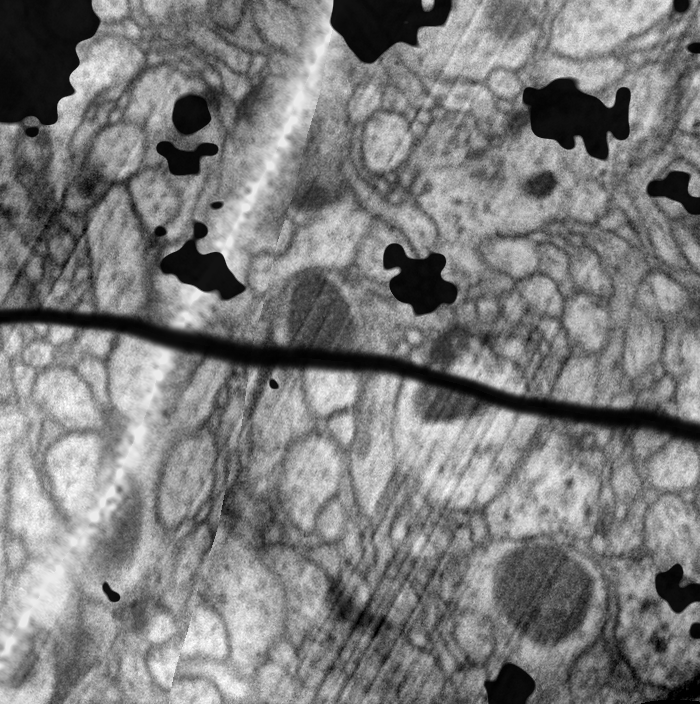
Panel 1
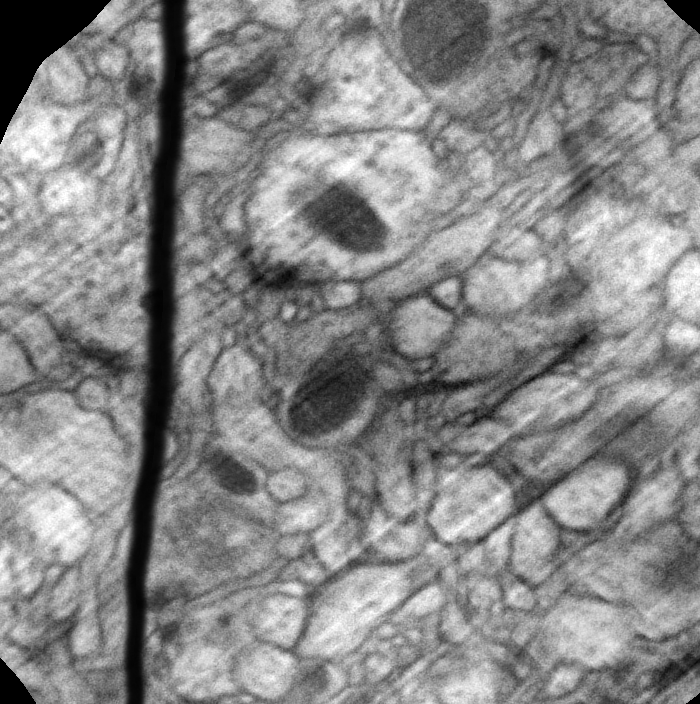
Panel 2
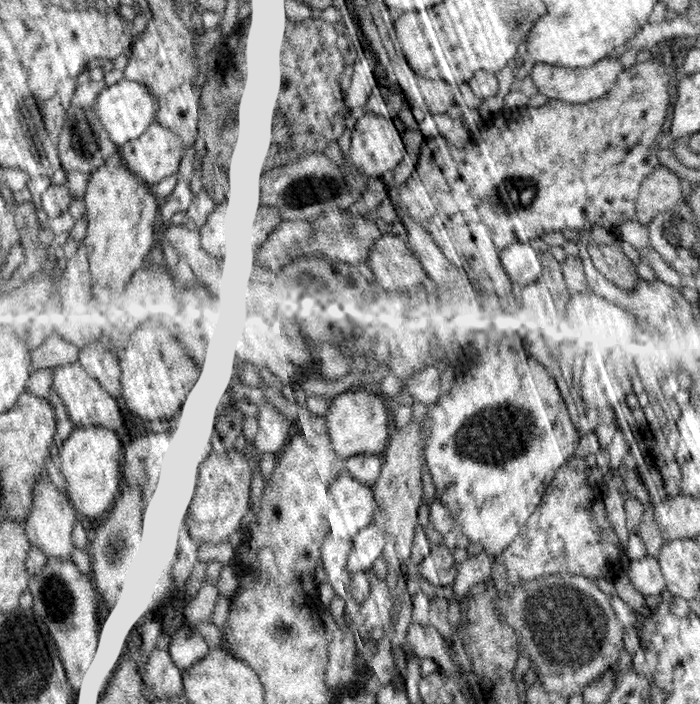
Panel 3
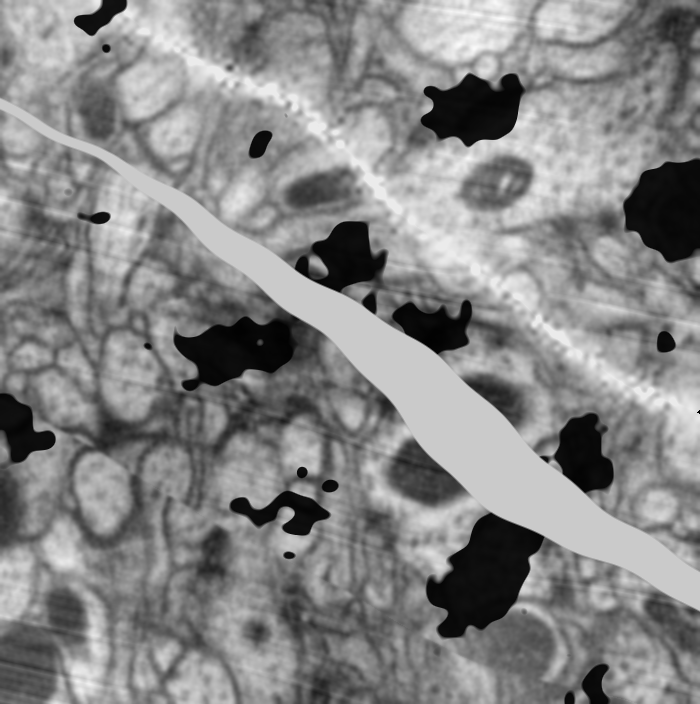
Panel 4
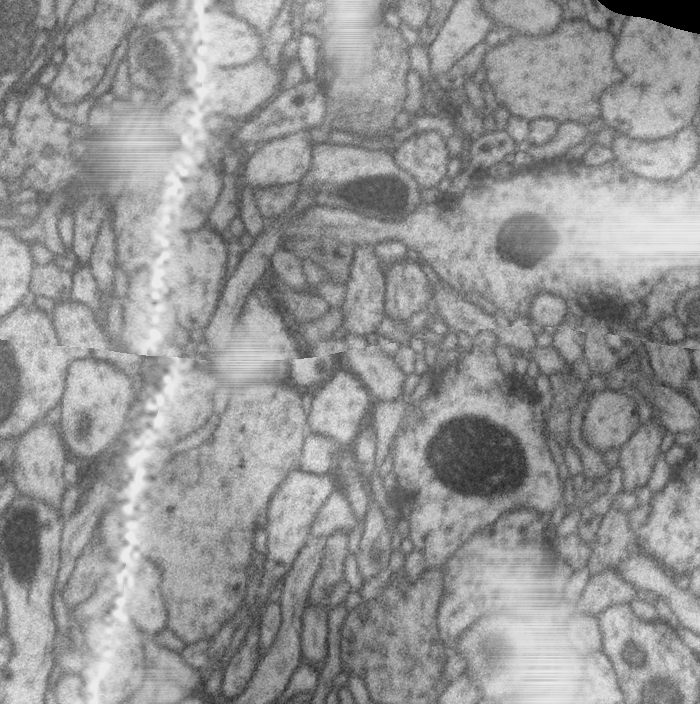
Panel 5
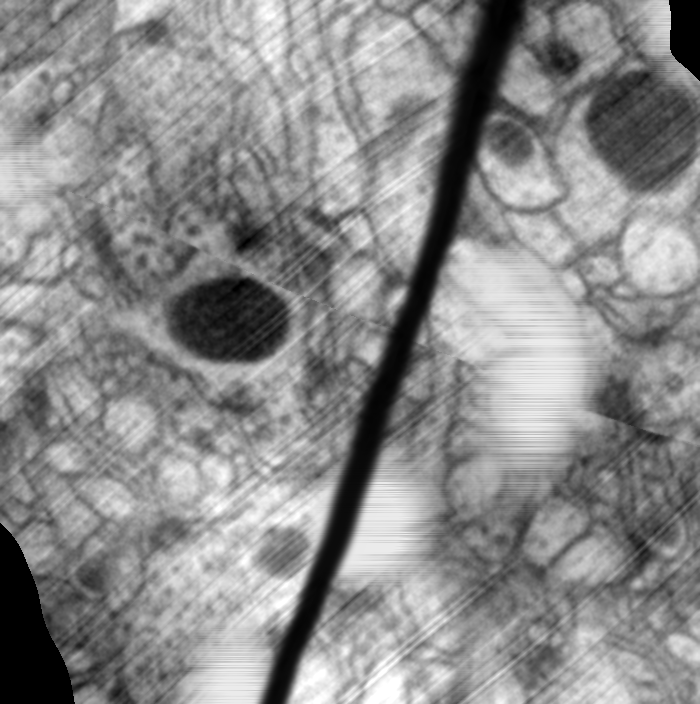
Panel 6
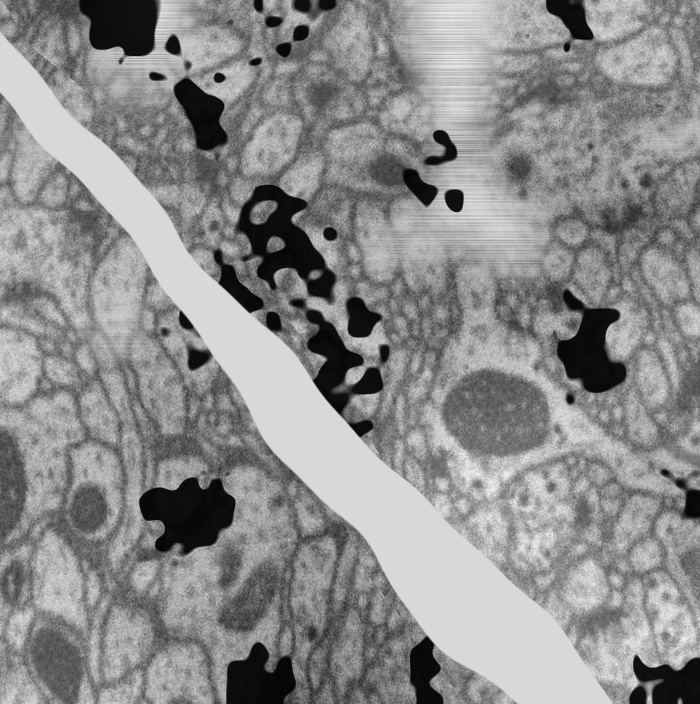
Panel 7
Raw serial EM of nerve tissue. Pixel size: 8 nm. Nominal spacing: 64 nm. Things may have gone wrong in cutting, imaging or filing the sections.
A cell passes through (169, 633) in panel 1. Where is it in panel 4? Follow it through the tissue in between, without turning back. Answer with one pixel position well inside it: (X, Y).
(166, 649)

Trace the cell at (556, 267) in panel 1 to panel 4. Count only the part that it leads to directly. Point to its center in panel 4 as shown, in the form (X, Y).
(546, 265)

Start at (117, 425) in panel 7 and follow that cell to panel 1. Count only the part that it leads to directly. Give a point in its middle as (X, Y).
(65, 398)

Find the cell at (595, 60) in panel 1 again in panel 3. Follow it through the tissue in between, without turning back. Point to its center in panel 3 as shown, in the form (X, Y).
(584, 85)

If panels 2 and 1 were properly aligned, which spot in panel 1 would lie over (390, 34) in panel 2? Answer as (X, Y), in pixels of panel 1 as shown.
(577, 546)

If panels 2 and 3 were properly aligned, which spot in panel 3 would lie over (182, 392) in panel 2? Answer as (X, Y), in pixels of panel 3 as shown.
(400, 211)

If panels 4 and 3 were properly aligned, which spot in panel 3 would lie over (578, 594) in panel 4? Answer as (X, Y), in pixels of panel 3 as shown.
(630, 571)

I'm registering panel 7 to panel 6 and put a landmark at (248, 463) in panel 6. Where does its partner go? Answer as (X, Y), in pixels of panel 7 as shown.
(524, 267)

